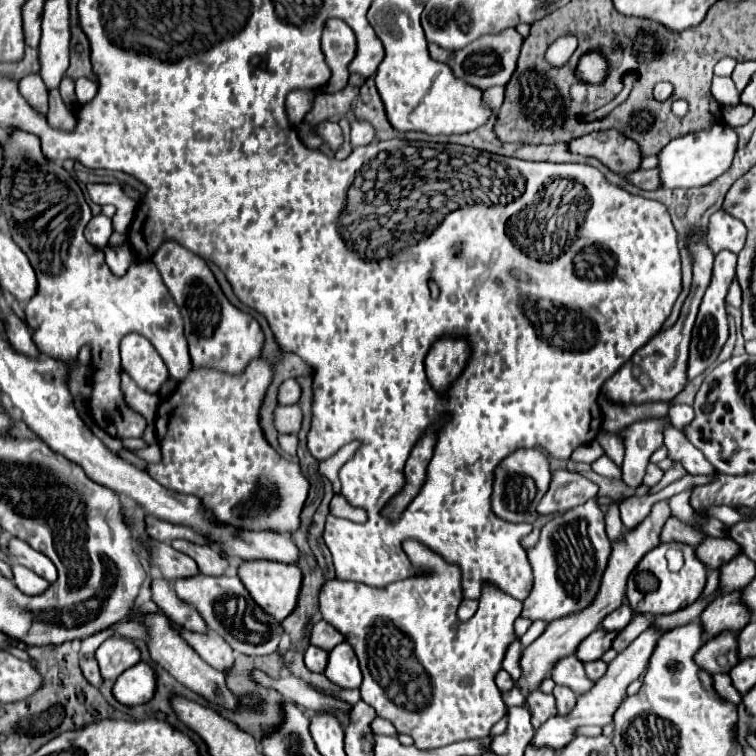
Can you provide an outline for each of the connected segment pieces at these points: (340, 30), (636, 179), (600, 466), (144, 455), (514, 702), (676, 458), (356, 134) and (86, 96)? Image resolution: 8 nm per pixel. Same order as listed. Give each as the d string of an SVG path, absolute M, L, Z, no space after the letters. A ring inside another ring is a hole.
M329 20L323 30L323 54L331 68L331 78L325 86L327 92L339 92L347 86L349 64L355 58L357 42L355 32L343 20Z
M657 168L653 170L637 170L633 174L627 176L635 186L643 188L643 190L657 190L661 188L661 176L657 172Z
M601 456L599 460L595 460L591 464L591 468L601 474L601 476L609 476L609 478L621 478L621 468L617 468L607 456Z
M158 443L151 444L144 449L135 450L133 453L149 463L157 463L161 460L161 450Z
M514 686L509 692L503 693L502 698L508 708L512 706L521 706L526 700L517 686Z
M673 426L663 430L663 446L667 448L667 456L673 462L681 462L689 474L713 474L713 464Z
M353 120L351 122L351 144L355 146L365 146L365 142L373 142L375 138L375 128L367 120ZM361 124L361 126L357 126Z
M79 78L79 80L75 82L77 100L79 100L79 102L89 102L89 100L93 100L93 98L95 98L95 94L97 94L97 88L99 88L99 84L97 84L95 80Z

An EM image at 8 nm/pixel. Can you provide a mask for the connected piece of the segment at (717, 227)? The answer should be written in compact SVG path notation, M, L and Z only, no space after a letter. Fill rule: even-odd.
M719 210L709 218L705 242L713 254L719 254L721 250L739 254L745 244L745 236L747 236L745 226L731 214Z

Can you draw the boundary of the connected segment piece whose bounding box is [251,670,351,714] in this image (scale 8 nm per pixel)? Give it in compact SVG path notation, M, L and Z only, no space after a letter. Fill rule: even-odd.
M253 670L251 672L251 678L255 684L259 686L265 686L265 688L275 688L277 692L283 694L285 700L293 700L295 704L303 706L303 708L311 708L311 710L317 710L317 712L323 712L323 710L341 710L343 714L349 712L349 704L341 702L341 700L335 700L331 696L323 696L319 694L317 690L313 690L309 684L305 684L303 680L295 678L293 674L285 672L279 680L273 680L269 678L265 672L261 670Z

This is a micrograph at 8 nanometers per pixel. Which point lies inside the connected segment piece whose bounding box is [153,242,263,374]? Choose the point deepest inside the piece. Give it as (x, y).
(220, 336)

